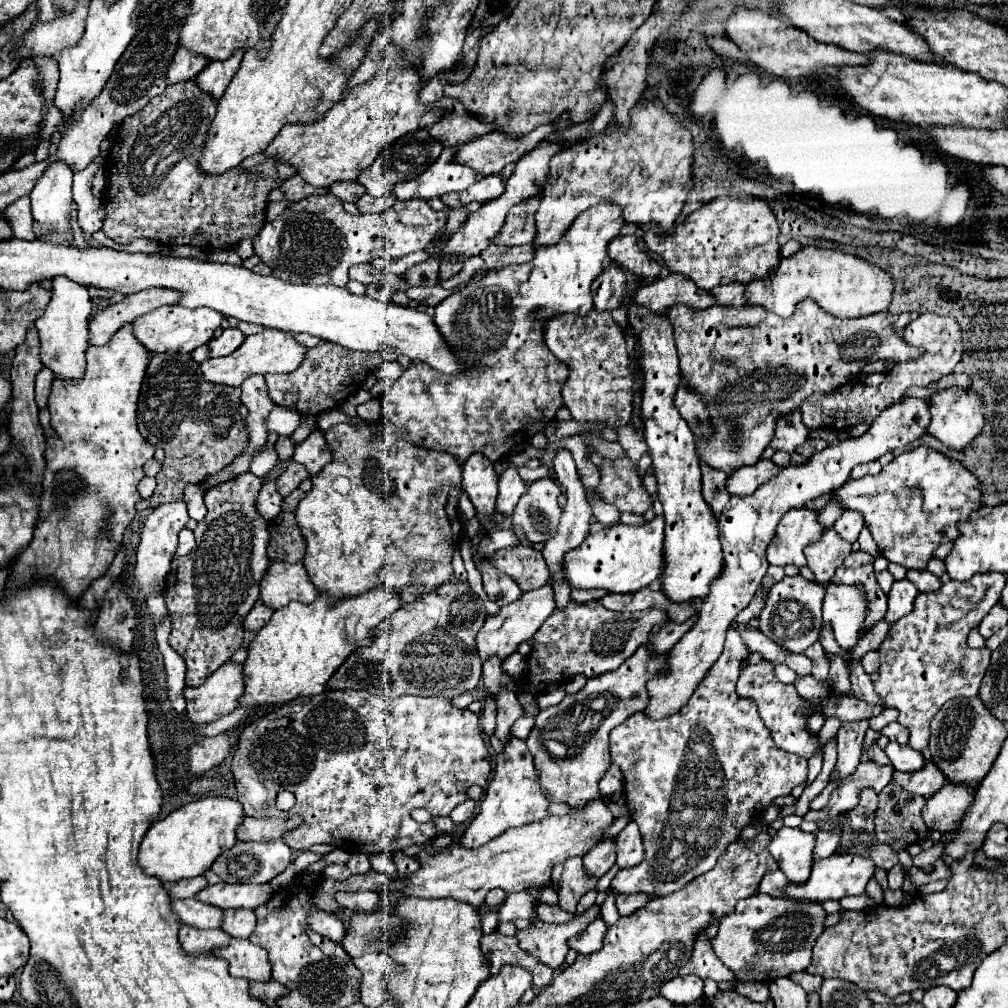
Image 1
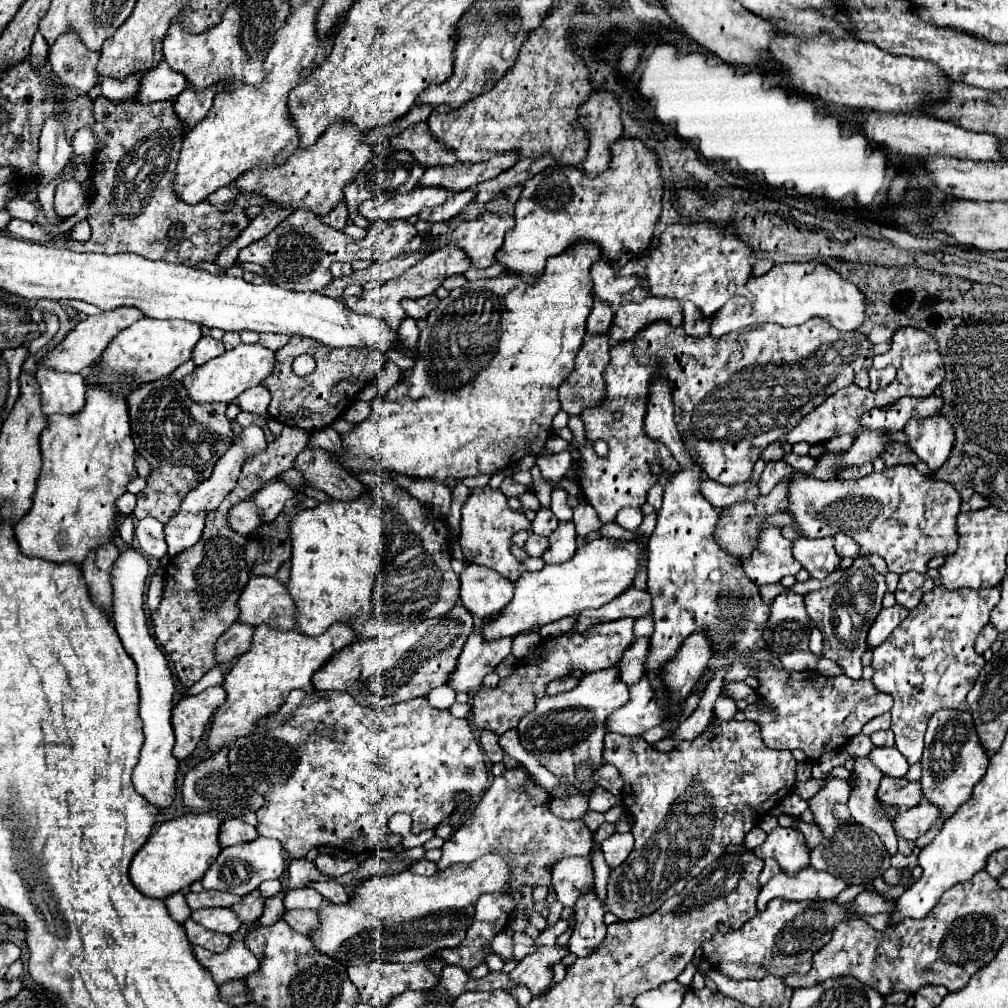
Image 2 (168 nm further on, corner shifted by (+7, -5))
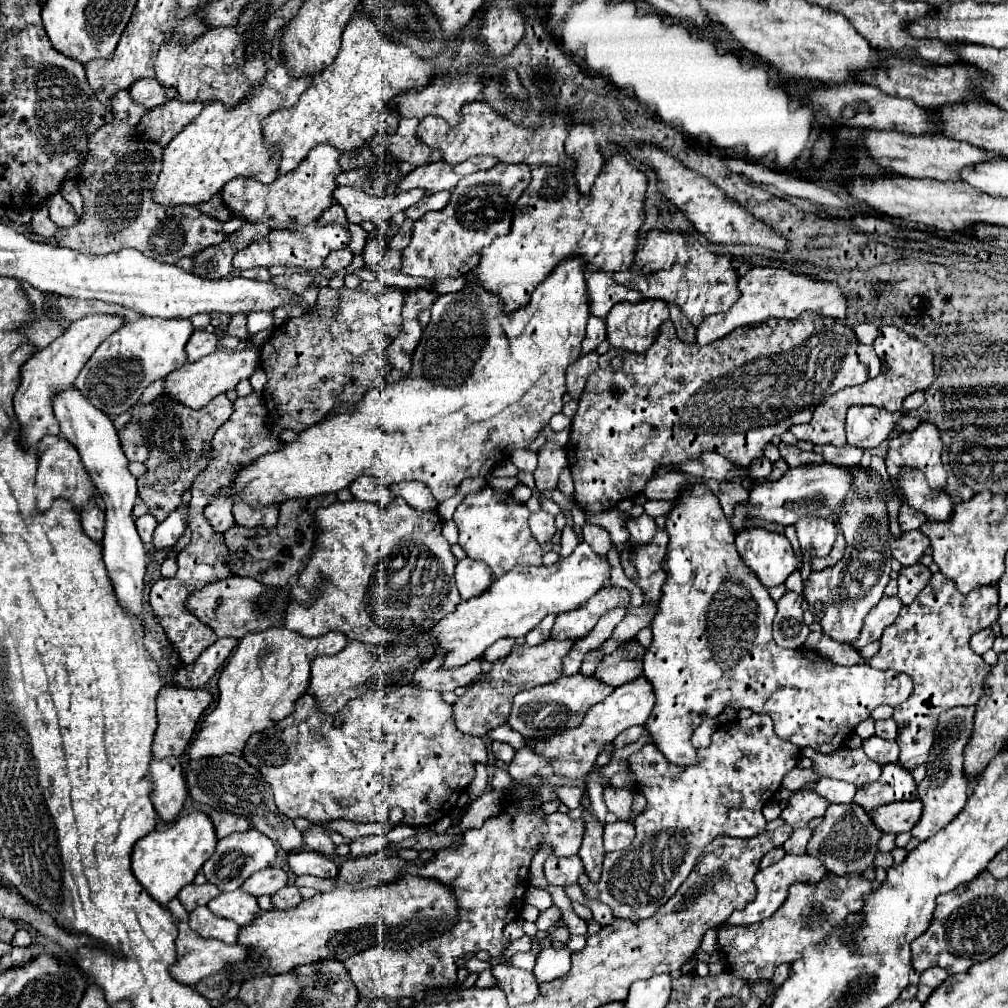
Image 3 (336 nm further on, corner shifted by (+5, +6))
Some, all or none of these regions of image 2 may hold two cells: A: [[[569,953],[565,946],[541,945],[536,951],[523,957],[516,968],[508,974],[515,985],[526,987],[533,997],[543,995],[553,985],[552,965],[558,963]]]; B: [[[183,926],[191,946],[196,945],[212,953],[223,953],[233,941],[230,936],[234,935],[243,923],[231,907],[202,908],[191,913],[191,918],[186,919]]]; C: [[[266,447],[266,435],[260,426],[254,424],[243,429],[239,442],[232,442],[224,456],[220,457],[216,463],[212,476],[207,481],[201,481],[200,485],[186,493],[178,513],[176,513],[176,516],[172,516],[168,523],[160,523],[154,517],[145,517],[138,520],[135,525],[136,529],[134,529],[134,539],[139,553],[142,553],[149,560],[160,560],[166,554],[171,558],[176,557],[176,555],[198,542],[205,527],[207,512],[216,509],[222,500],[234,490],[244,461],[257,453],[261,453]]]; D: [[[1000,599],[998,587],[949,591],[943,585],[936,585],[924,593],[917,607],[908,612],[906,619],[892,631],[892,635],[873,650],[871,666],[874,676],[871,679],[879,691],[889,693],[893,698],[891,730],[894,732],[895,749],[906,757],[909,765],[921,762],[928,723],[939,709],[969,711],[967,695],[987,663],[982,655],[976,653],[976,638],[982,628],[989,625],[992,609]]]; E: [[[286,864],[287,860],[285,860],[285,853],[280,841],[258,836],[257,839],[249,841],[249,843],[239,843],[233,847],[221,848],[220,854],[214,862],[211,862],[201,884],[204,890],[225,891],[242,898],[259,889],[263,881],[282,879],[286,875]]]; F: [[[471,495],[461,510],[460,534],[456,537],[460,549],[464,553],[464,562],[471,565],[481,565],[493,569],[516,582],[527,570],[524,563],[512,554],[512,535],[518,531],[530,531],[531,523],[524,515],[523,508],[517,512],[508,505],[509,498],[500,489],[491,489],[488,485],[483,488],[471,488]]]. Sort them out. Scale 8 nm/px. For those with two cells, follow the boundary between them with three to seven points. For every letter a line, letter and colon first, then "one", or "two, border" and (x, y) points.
A: one
B: two, border (191, 917), (206, 928), (217, 932), (224, 932), (229, 936)
C: two, border (164, 524), (163, 533), (167, 553)
D: one
E: one
F: one

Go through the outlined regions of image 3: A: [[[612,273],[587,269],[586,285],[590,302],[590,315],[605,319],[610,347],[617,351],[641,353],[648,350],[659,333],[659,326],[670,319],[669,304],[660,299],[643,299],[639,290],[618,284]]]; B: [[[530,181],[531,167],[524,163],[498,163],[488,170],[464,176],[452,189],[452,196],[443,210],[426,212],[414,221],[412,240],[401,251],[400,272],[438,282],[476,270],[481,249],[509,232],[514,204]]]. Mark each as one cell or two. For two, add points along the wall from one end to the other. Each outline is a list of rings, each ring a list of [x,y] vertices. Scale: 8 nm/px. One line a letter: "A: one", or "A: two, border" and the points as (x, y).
A: two, border (642, 299), (637, 302), (617, 302), (604, 316), (605, 318)
B: one

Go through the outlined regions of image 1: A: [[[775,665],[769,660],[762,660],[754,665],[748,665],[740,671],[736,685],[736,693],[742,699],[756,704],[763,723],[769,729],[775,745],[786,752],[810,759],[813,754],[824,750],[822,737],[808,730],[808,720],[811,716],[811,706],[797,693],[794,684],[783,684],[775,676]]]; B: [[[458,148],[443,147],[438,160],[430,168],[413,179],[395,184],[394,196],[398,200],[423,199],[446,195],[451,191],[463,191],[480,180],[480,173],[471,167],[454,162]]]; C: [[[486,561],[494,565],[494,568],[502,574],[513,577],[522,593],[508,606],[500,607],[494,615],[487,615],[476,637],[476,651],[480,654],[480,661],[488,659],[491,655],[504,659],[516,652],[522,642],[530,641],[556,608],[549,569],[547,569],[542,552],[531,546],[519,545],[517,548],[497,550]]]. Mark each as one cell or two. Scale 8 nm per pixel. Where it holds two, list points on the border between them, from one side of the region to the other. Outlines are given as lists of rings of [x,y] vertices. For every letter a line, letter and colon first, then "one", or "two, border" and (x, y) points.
A: one
B: one
C: two, border (550, 582), (545, 582), (535, 589), (522, 591)

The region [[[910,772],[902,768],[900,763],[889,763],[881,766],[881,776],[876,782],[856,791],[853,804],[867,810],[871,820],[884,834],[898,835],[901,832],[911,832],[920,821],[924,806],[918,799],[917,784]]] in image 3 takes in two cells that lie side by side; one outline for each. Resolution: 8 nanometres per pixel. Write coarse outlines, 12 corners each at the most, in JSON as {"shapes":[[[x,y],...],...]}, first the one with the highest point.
{"shapes":[[[881,766],[873,784],[856,791],[853,804],[878,806],[918,799],[911,771]],[[920,799],[891,802],[868,812],[882,833],[911,832]]]}

